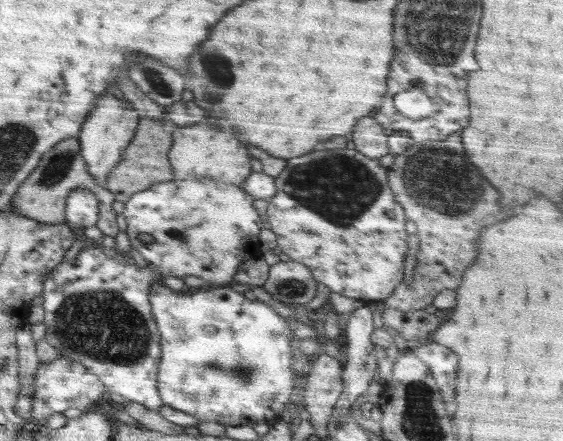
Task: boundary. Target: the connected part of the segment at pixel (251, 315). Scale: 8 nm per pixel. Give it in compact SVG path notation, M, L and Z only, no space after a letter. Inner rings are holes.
M153 283L149 305L160 334L161 356L157 379L165 406L193 415L198 420L221 425L245 425L247 421L264 421L271 425L282 417L284 410L291 411L289 406L296 378L290 348L293 332L285 317L277 314L269 304L260 300L251 301L229 285L182 293Z

